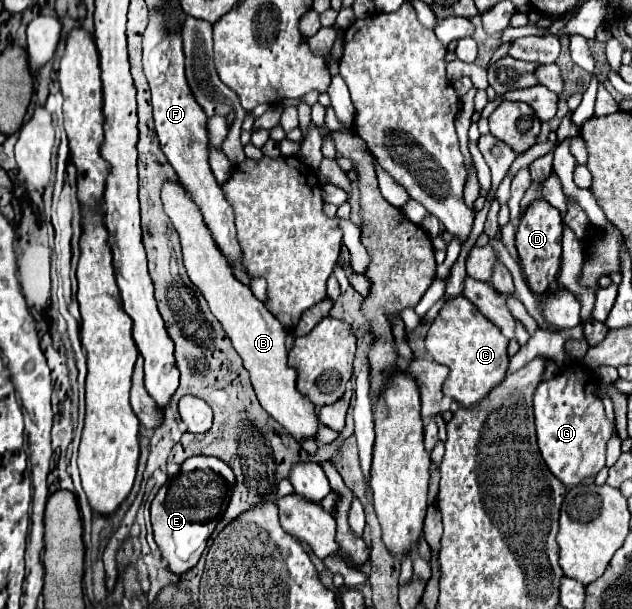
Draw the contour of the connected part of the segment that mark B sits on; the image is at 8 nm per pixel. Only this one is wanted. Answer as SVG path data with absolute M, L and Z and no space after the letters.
M167 180L161 188L161 200L165 206L165 214L171 218L181 238L183 262L185 262L187 274L191 282L199 288L199 292L205 296L213 316L221 322L223 330L233 342L233 348L243 358L243 364L251 374L251 382L259 396L261 406L287 432L291 432L297 442L301 442L303 438L313 438L317 432L315 406L305 396L301 396L295 388L297 372L287 366L287 350L285 350L287 330L275 320L275 316L271 316L265 304L253 296L251 288L235 278L225 254L215 244L207 224L203 224L199 206L191 198L191 194L187 194L187 188L183 188L179 180L177 182Z

